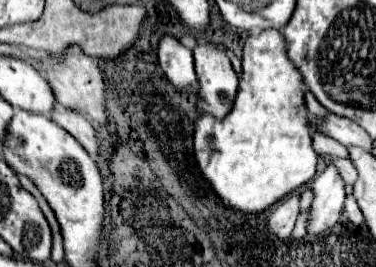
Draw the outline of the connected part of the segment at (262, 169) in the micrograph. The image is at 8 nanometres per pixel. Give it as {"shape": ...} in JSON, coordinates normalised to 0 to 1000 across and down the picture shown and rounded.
{"shape":[[[707,109],[686,131],[665,131],[649,161],[644,251],[649,273],[638,288],[638,326],[617,416],[596,446],[537,431],[521,453],[516,566],[537,655],[564,693],[564,708],[596,768],[638,783],[649,798],[697,798],[723,760],[787,715],[840,655],[846,581],[830,551],[819,408],[809,386],[809,356],[819,333],[809,318],[798,266],[761,206],[761,154],[750,116]]]}

